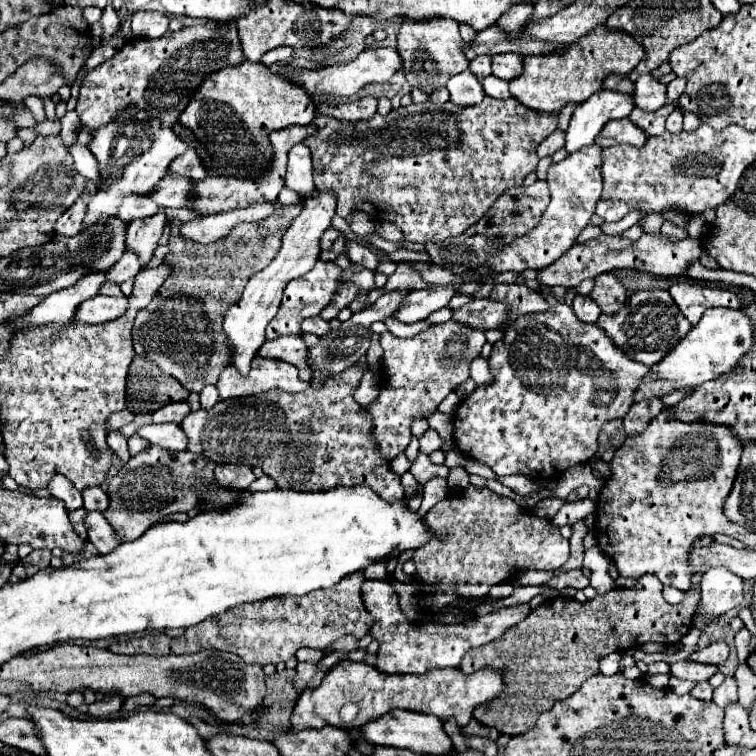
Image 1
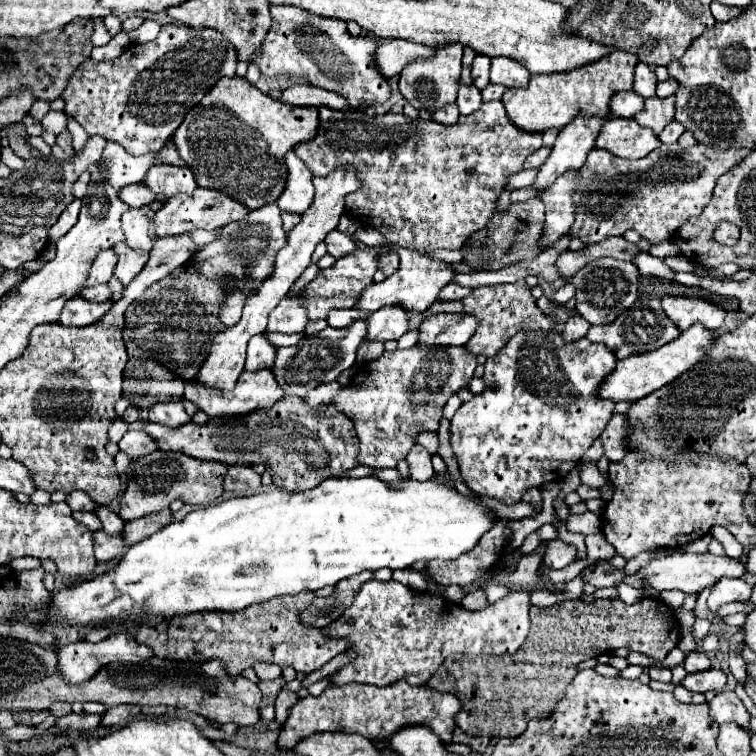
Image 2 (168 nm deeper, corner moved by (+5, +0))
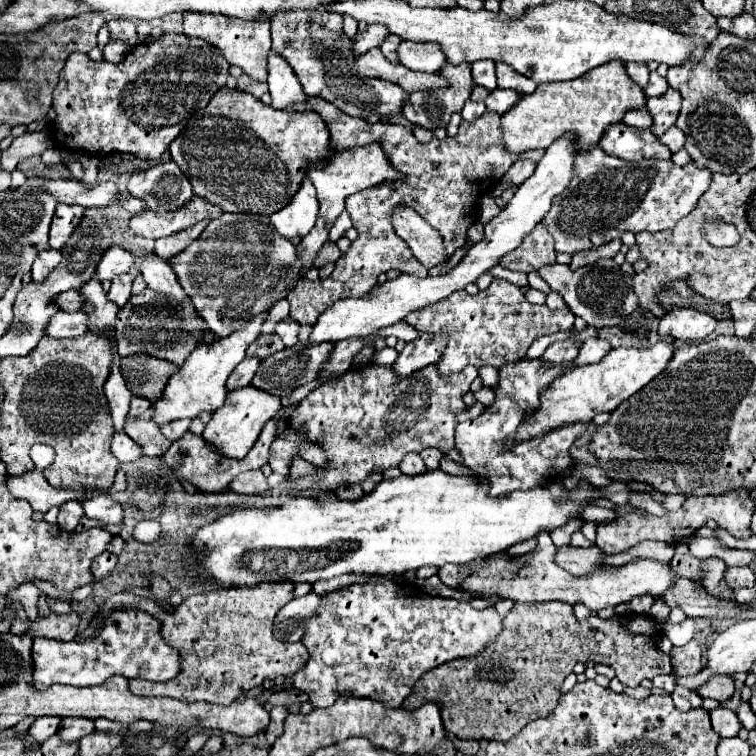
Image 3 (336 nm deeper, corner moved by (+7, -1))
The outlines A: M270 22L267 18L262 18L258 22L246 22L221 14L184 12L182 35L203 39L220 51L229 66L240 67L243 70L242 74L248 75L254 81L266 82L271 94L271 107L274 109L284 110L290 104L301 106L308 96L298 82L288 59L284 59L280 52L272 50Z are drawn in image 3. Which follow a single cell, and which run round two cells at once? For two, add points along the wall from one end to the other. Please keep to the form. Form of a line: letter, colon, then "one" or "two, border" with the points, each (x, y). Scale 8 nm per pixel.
A: two, border (271, 50), (265, 58), (266, 81)

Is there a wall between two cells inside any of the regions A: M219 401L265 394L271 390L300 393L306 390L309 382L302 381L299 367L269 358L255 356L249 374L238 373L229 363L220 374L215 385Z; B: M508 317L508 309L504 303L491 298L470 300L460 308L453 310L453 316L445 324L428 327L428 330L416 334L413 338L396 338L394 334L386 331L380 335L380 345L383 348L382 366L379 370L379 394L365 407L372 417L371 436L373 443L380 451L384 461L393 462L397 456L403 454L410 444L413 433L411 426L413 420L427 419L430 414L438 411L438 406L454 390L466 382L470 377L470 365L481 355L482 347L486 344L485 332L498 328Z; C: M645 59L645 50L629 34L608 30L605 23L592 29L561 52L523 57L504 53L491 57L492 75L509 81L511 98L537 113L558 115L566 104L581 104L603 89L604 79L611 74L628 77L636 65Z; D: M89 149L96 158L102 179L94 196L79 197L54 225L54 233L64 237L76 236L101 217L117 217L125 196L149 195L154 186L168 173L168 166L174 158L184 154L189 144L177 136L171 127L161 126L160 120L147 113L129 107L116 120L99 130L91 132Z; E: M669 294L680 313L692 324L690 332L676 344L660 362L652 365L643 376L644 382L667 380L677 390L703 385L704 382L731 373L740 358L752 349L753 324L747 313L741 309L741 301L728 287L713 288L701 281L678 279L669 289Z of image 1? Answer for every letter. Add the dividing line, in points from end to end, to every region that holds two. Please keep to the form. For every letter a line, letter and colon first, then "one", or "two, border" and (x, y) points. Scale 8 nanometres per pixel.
A: one
B: two, border (451, 320), (454, 319), (462, 325), (473, 326), (484, 333)
C: two, border (523, 57), (522, 69), (509, 81)
D: two, border (86, 198), (86, 209), (82, 221), (83, 228)
E: two, border (740, 309), (712, 306), (693, 325)

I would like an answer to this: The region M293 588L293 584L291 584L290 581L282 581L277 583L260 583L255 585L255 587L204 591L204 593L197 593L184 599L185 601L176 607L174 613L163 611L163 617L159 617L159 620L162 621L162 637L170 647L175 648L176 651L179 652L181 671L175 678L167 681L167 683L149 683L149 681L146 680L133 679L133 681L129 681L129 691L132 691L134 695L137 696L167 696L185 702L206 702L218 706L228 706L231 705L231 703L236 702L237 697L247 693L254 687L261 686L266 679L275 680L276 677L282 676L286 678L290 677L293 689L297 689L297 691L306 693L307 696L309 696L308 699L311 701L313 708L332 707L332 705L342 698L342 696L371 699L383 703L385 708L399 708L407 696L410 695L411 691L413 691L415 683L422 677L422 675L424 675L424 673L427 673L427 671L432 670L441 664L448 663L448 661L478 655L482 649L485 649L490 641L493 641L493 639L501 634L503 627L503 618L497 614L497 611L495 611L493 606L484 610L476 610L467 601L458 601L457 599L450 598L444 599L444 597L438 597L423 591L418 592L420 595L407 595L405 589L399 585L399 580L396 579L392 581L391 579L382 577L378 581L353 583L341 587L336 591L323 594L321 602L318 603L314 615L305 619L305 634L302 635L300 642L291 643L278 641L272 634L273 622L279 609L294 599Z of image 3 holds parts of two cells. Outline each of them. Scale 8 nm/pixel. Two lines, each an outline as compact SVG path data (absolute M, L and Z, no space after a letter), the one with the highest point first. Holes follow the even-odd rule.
M382 577L378 581L369 581L368 583L353 583L345 587L341 587L336 591L331 591L322 595L321 602L318 603L318 607L314 615L309 616L305 619L305 634L302 635L300 642L305 645L306 651L309 652L309 659L307 663L297 672L291 675L291 685L293 689L306 693L309 696L309 701L313 708L326 708L332 707L337 700L342 696L352 696L362 699L371 699L383 703L385 708L399 708L403 701L413 691L415 683L419 678L427 673L427 671L434 669L441 664L448 663L455 659L462 657L469 657L478 655L482 649L485 649L486 645L493 641L502 631L503 618L497 614L497 611L493 606L488 607L484 610L476 610L467 601L458 601L457 599L444 599L444 597L438 597L431 595L423 591L418 592L420 595L407 595L405 589L399 585L399 580L392 581Z
M290 581L260 583L255 587L211 590L197 593L184 599L174 613L163 611L162 637L180 655L181 671L167 683L149 683L142 679L129 681L129 691L137 696L167 696L185 702L206 702L218 706L228 706L237 697L254 687L259 687L266 679L291 677L307 663L309 652L302 642L278 641L272 634L275 616L283 605L294 599L293 584Z

